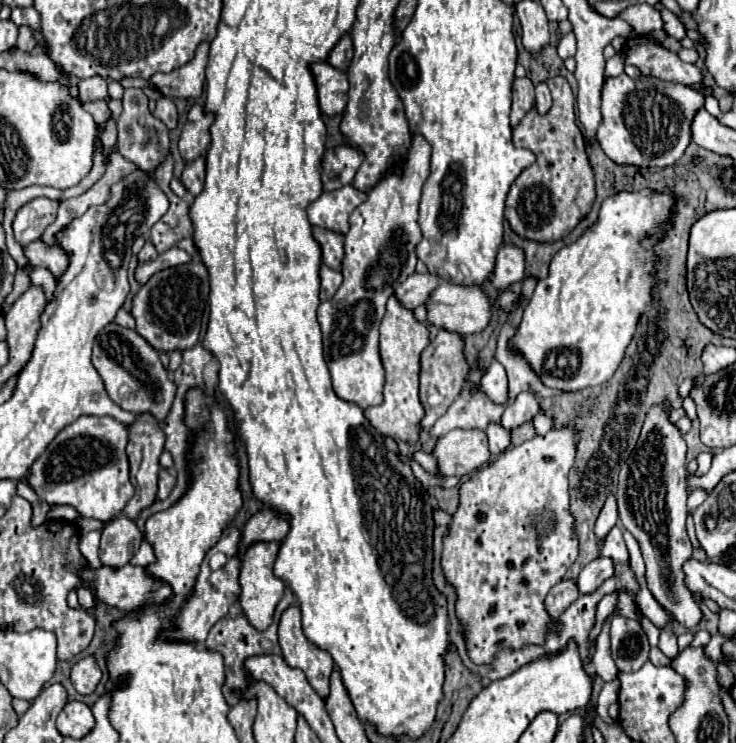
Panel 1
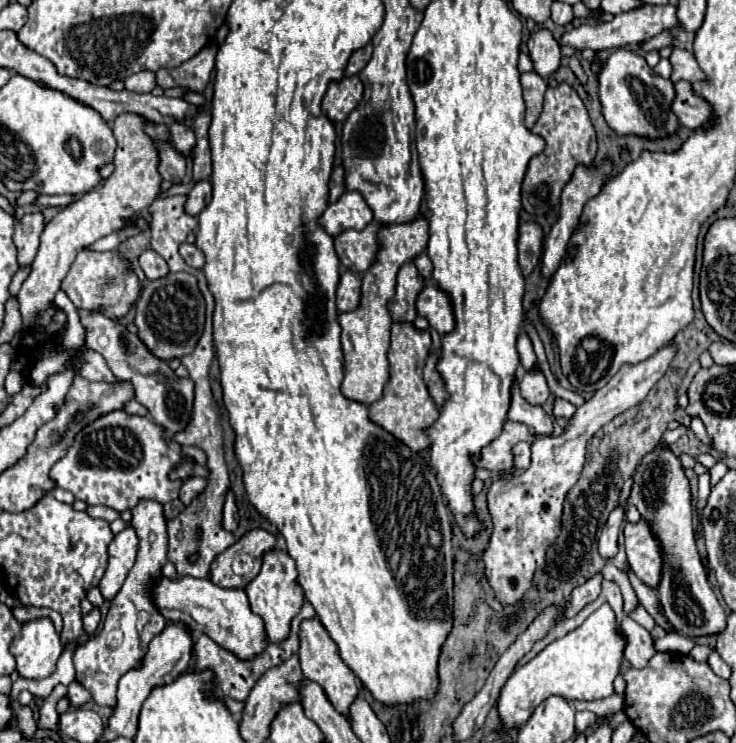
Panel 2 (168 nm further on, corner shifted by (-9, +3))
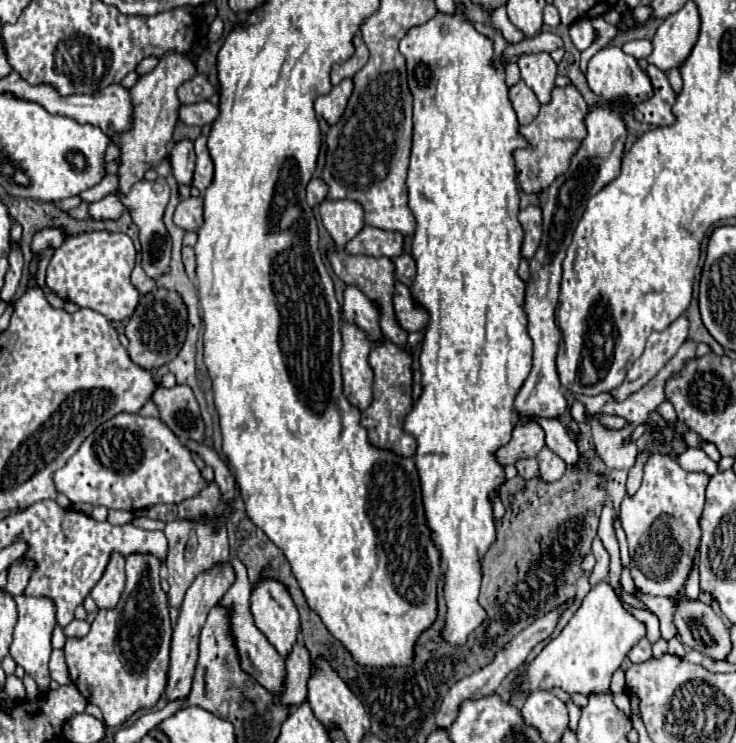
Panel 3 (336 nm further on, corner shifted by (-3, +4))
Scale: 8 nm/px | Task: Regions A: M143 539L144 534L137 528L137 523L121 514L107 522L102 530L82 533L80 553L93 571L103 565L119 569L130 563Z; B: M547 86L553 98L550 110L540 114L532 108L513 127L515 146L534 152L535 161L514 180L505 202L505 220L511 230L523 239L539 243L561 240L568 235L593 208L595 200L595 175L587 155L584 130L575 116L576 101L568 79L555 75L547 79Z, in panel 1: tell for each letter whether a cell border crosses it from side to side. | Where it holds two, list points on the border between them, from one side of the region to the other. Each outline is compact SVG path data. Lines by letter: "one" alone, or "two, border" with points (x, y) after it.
A: two, border (101, 530), (101, 537), (98, 542), (98, 557), (103, 564)
B: one

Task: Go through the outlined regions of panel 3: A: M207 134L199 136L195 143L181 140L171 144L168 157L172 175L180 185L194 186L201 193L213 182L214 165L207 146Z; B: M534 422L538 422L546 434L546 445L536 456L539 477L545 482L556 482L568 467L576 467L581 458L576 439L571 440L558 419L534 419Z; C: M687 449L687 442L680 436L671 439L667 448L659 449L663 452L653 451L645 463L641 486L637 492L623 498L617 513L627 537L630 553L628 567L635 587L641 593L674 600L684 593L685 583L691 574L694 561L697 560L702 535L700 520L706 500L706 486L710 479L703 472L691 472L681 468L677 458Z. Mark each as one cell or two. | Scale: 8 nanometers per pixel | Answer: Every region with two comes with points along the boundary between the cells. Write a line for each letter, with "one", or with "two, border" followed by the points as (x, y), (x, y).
A: two, border (194, 143), (195, 164), (192, 173), (192, 185)
B: two, border (546, 444), (557, 456), (567, 467)
C: one

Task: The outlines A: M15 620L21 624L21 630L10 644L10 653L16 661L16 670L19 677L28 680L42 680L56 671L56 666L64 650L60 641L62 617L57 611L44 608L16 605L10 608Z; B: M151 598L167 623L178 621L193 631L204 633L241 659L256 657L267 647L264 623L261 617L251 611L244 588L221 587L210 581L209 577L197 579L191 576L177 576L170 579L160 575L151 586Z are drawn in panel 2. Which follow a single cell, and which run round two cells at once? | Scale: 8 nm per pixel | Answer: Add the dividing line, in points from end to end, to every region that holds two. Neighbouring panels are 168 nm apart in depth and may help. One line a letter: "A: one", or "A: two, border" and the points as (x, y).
A: two, border (22, 626), (26, 621), (47, 617), (58, 633)
B: one

